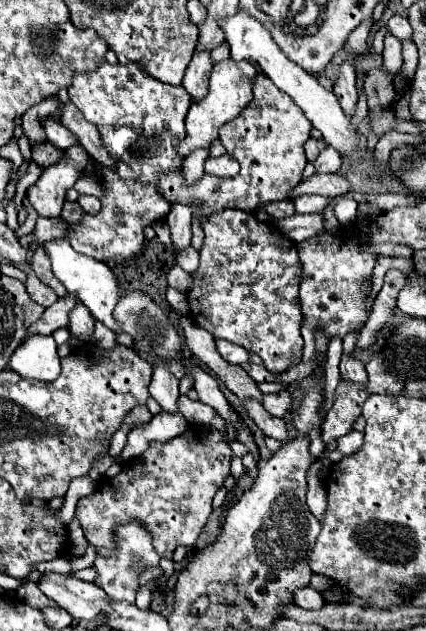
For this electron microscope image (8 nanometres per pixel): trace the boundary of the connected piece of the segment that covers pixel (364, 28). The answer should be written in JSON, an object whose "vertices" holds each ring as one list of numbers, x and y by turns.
{"vertices":[[365,20,359,28,353,30,353,34,349,36,349,40,345,42,345,52,357,52,357,56,365,56,367,54,367,36,371,30,371,20]]}

